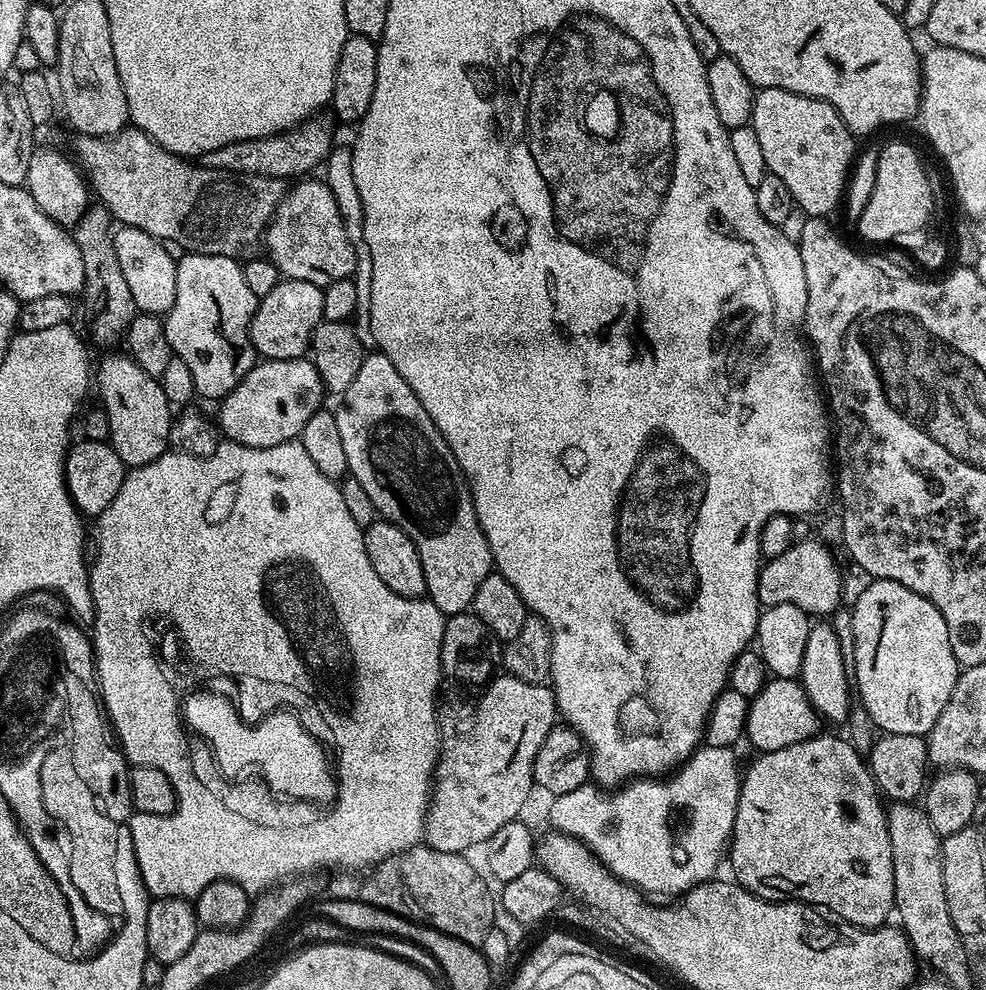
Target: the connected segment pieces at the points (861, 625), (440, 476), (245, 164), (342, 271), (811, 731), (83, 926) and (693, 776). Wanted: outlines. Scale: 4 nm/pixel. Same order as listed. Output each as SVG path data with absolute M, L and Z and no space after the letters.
M873 579L868 583L872 584L861 590L852 608L850 660L854 665L854 688L859 703L881 733L927 737L934 722L938 722L938 714L942 714L946 702L950 702L950 694L962 671L954 658L954 650L950 650L946 621L929 600L922 598L922 594L914 594L914 590L906 590L902 582Z
M372 350L365 355L362 367L358 369L358 375L354 377L354 382L350 382L350 386L342 394L342 400L344 400L344 405L340 409L336 408L334 413L338 424L339 437L342 438L343 449L346 450L346 462L348 463L348 472L351 479L357 480L362 485L362 490L366 490L370 502L374 502L377 517L388 520L392 524L397 524L410 538L410 542L414 542L414 546L418 550L418 558L422 558L422 570L426 574L427 599L432 600L434 606L438 606L438 610L444 612L445 617L469 611L474 602L474 594L478 594L478 586L482 586L482 578L486 578L493 572L494 565L490 554L490 546L486 542L486 534L482 534L482 526L478 522L478 514L474 510L472 492L468 489L467 480L461 476L460 467L450 450L450 446L446 446L446 438L442 438L438 426L434 426L430 414L426 414L425 408L422 407L422 402L418 402L418 394L414 394L414 390L410 390L410 386L406 386L406 378L402 378L402 374L398 374L394 362L390 362L390 358L386 358L386 354L382 351Z
M309 118L303 124L298 124L286 132L279 132L266 138L230 142L230 146L218 146L218 150L210 150L202 157L202 163L205 168L217 168L239 176L269 176L285 182L315 173L312 171L316 167L319 169L325 163L334 147L331 130L316 119L320 118Z
M316 178L301 179L285 191L268 224L266 256L280 271L281 277L314 282L314 286L324 289L326 285L349 279L355 273L356 255L330 186L323 179L312 179Z
M769 679L758 695L751 697L748 705L748 721L744 727L747 743L756 747L757 753L782 750L782 746L794 746L794 742L809 740L821 731L822 717L808 700L804 685L799 679Z
M30 810L25 811L22 816L22 824L26 829L28 841L32 843L32 849L36 854L42 866L58 882L66 902L70 906L70 918L72 919L72 931L74 933L74 954L77 959L88 959L90 956L102 957L103 952L110 950L110 945L121 934L121 922L123 917L116 911L103 913L103 911L94 910L93 907L82 898L78 892L76 879L70 878L70 867L67 865L66 855L62 852L62 846L57 842L55 835L44 825L44 820L40 816L35 816Z
M703 745L669 776L639 777L627 781L612 793L592 782L583 784L551 799L548 812L550 826L555 831L583 841L612 875L640 891L649 895L658 894L660 898L685 895L694 886L704 884L717 875L722 852L724 850L725 853L731 839L742 779L735 752L733 747Z

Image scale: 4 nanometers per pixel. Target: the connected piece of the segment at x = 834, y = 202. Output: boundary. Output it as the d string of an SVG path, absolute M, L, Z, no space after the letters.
M762 88L756 92L751 125L754 134L758 134L758 143L762 145L762 155L766 157L769 173L786 182L786 190L790 190L793 205L804 211L804 215L809 218L831 217L831 212L836 207L839 209L845 199L845 188L854 165L854 133L842 122L834 106L818 98L794 94L790 90Z

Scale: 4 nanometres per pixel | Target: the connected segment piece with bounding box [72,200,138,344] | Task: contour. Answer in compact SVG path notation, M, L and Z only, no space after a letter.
M99 201L89 203L87 210L73 229L73 236L82 250L85 300L90 312L94 315L92 334L100 344L112 344L123 339L130 322L138 315L134 306L134 297L130 286L123 277L122 266L119 265L118 252L115 249L117 221L114 220L107 207Z

